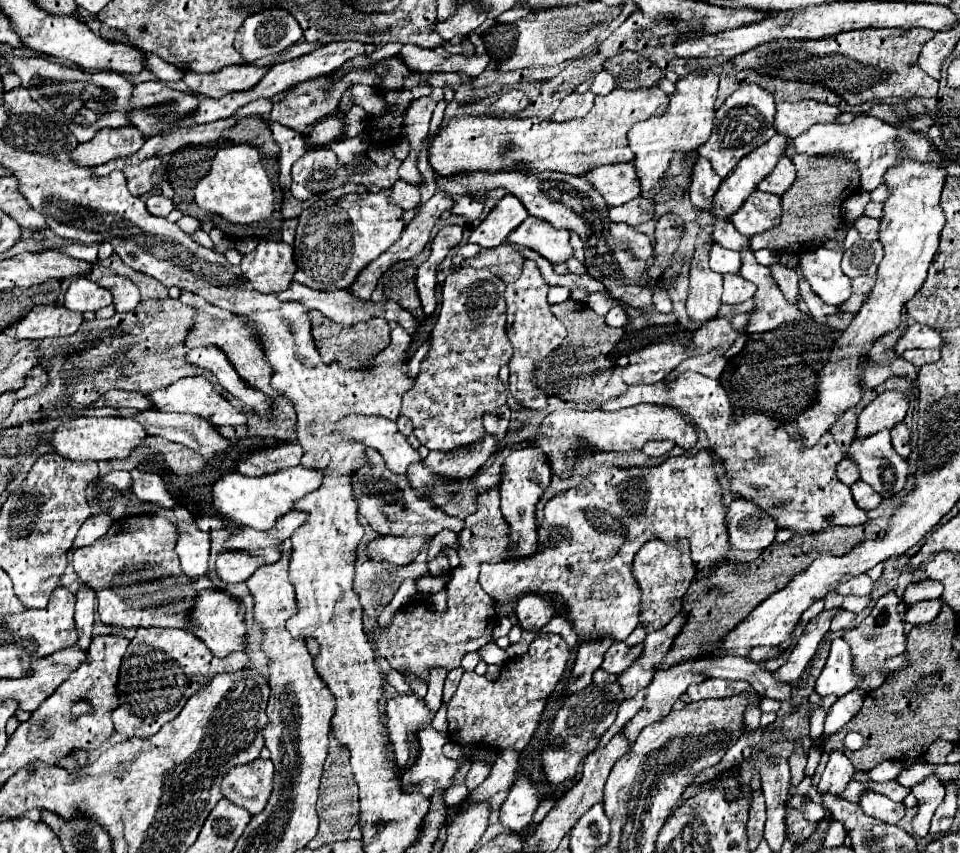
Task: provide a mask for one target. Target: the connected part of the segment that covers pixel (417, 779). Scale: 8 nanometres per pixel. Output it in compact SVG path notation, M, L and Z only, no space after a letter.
M427 726L419 732L421 758L401 776L403 792L431 796L435 790L445 790L453 784L453 774L457 762L443 756L443 746L449 742L445 732L437 732L433 726Z

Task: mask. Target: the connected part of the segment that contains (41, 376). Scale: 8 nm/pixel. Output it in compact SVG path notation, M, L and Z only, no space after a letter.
M35 366L35 368L27 374L25 384L23 384L19 390L15 390L13 394L15 394L15 396L19 396L19 398L27 398L27 396L33 396L33 394L37 394L39 390L43 390L43 388L45 388L45 384L47 384L45 370L43 370L41 366Z

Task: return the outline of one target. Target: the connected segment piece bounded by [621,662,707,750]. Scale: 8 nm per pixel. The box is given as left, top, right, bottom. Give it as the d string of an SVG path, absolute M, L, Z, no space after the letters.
M691 662L679 664L679 668L671 668L671 670L657 670L651 684L645 688L643 708L623 726L621 734L629 744L627 750L633 748L639 732L645 726L663 720L663 716L671 712L675 700L687 690L689 684L695 684L705 678L707 676L699 672L691 672Z

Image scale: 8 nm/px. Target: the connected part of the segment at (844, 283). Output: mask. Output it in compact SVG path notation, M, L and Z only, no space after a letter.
M817 248L801 256L801 272L813 292L827 304L839 306L851 296L851 280L841 272L833 250Z

